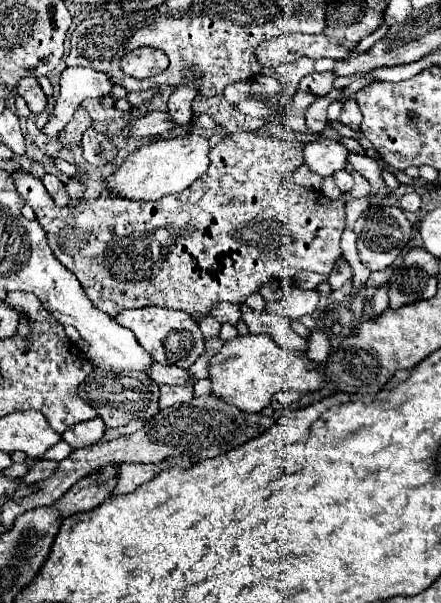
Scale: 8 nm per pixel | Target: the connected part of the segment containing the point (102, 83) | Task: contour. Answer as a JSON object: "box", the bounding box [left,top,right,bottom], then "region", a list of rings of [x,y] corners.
{"box":[42,68,112,140],"region":[[[66,68],[60,78],[60,96],[54,104],[48,124],[42,128],[42,134],[48,140],[58,140],[66,124],[72,120],[78,104],[86,98],[102,98],[112,88],[112,82],[106,74],[84,68]]]}

